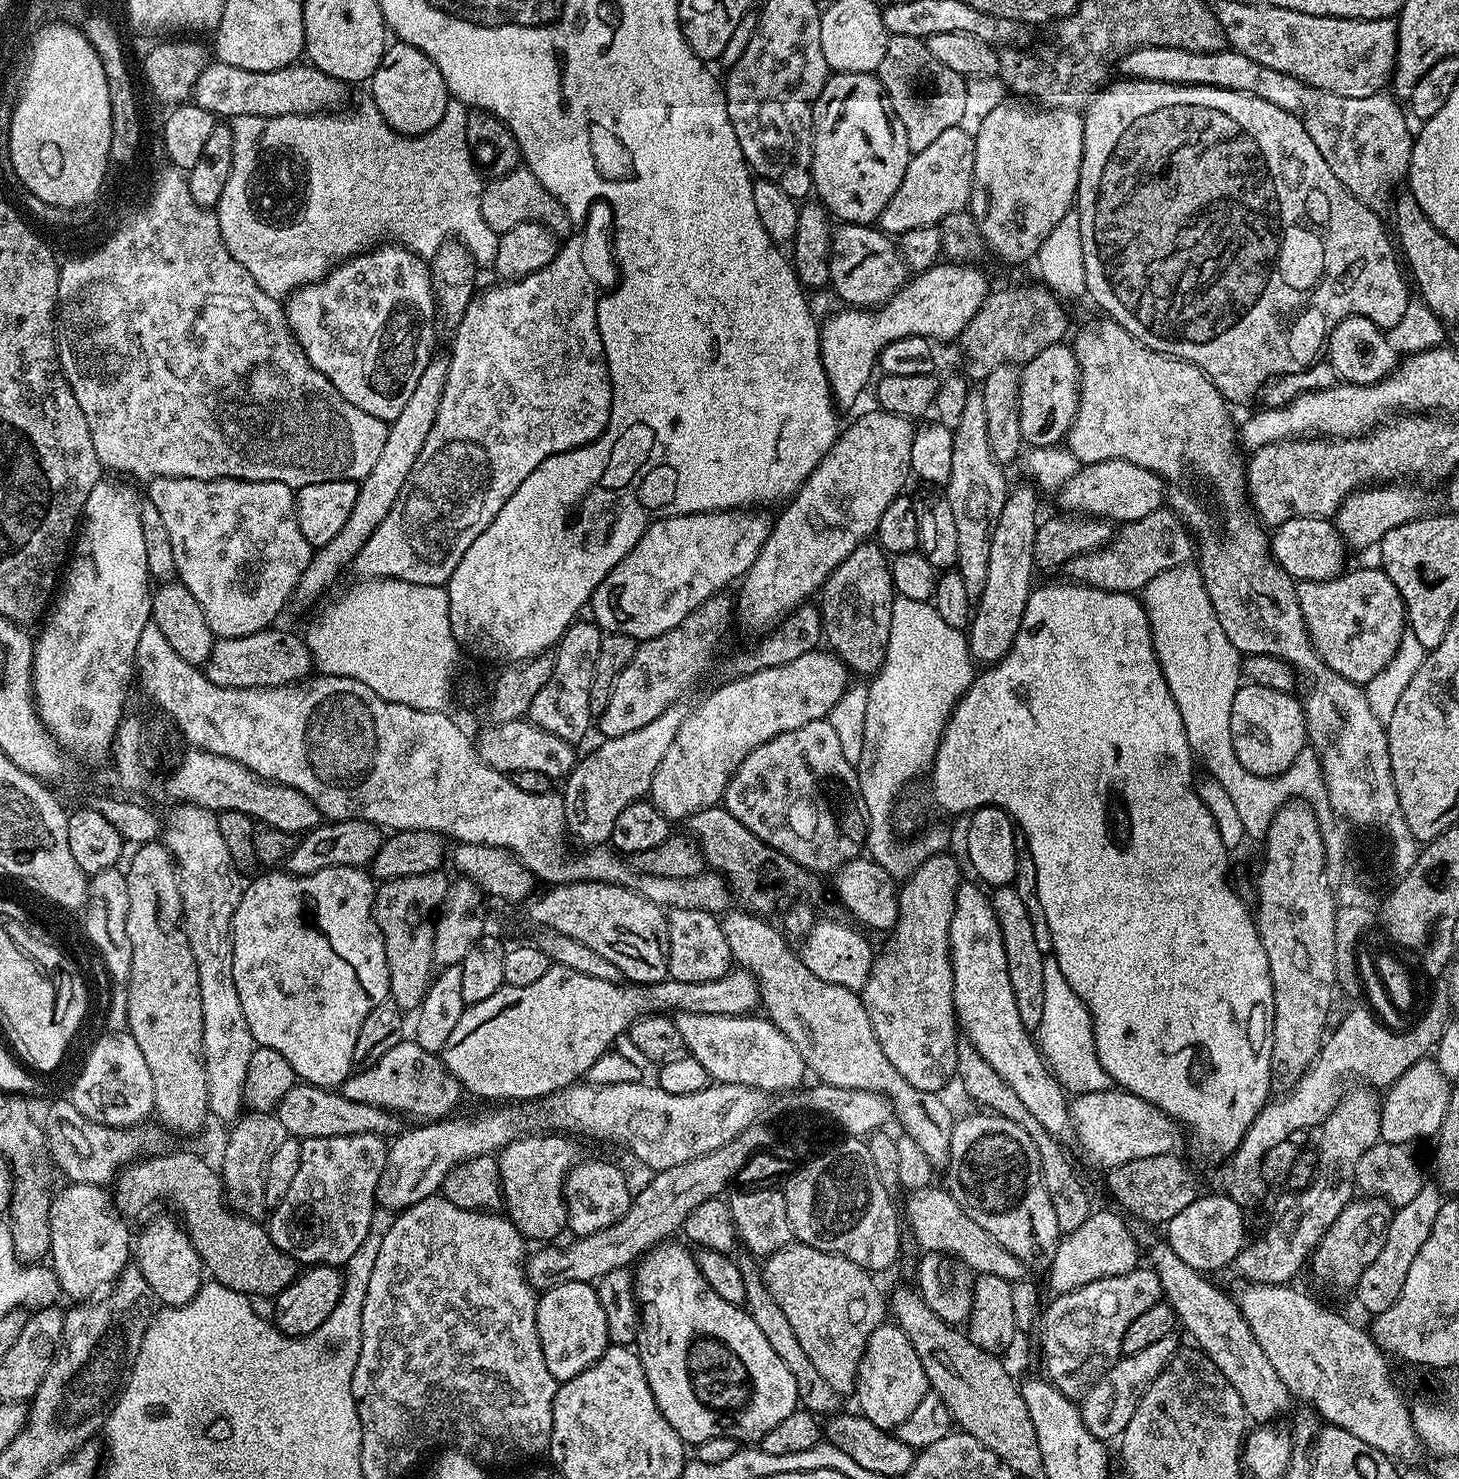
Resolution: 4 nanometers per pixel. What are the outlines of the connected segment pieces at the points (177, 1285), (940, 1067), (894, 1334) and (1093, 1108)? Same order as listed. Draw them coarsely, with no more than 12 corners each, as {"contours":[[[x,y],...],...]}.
{"contours":[[[168,1216],[134,1240],[134,1264],[161,1305],[198,1294],[202,1265]],[[960,864],[899,889],[862,989],[874,1038],[923,1092],[958,1062],[948,956]],[[878,1325],[856,1375],[859,1415],[894,1430],[929,1391],[908,1335]],[[1123,1090],[1071,1101],[1074,1137],[1104,1170],[1177,1151],[1181,1125]]]}

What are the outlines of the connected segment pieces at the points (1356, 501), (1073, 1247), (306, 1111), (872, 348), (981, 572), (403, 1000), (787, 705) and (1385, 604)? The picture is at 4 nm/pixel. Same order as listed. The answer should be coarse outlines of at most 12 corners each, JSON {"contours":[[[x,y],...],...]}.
{"contours":[[[1408,484],[1361,488],[1334,523],[1349,549],[1379,545],[1425,511]],[[1093,1211],[1046,1268],[1053,1293],[1141,1263],[1129,1221]],[[296,1083],[274,1114],[289,1137],[401,1131],[384,1108]],[[971,263],[915,273],[880,307],[832,328],[828,385],[841,409],[888,344],[955,341],[990,291]],[[983,391],[952,433],[946,495],[956,568],[977,601],[1010,483],[990,448]],[[443,871],[383,881],[372,916],[388,995],[420,1007],[434,975]],[[817,650],[714,689],[685,715],[650,803],[684,822],[750,750],[825,719],[849,687]],[[1383,568],[1301,580],[1316,653],[1361,686],[1391,662],[1406,609]]]}

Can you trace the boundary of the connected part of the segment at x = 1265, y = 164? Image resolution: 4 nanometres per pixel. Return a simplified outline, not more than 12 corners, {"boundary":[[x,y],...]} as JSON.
{"boundary":[[1124,78],[1087,295],[1232,406],[1398,325],[1295,111]]}

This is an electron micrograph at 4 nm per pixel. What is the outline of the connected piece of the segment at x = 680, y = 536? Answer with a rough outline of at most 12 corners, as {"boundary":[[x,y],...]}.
{"boundary":[[752,510],[656,520],[590,601],[637,642],[754,566]]}

